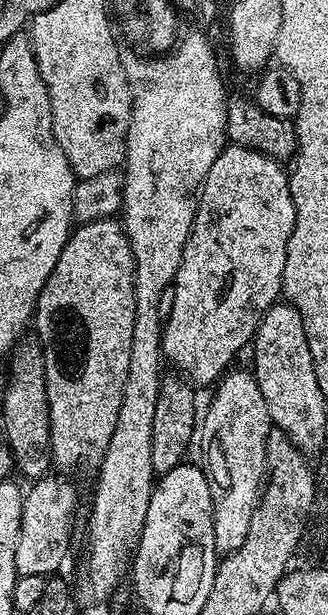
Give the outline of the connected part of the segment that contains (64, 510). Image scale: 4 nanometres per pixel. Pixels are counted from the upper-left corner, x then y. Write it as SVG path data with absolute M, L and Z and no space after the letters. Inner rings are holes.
M49 473L37 479L24 491L22 529L16 550L16 574L52 577L64 563L72 547L72 526L76 523L76 487L71 478ZM64 478L64 479L63 479Z

